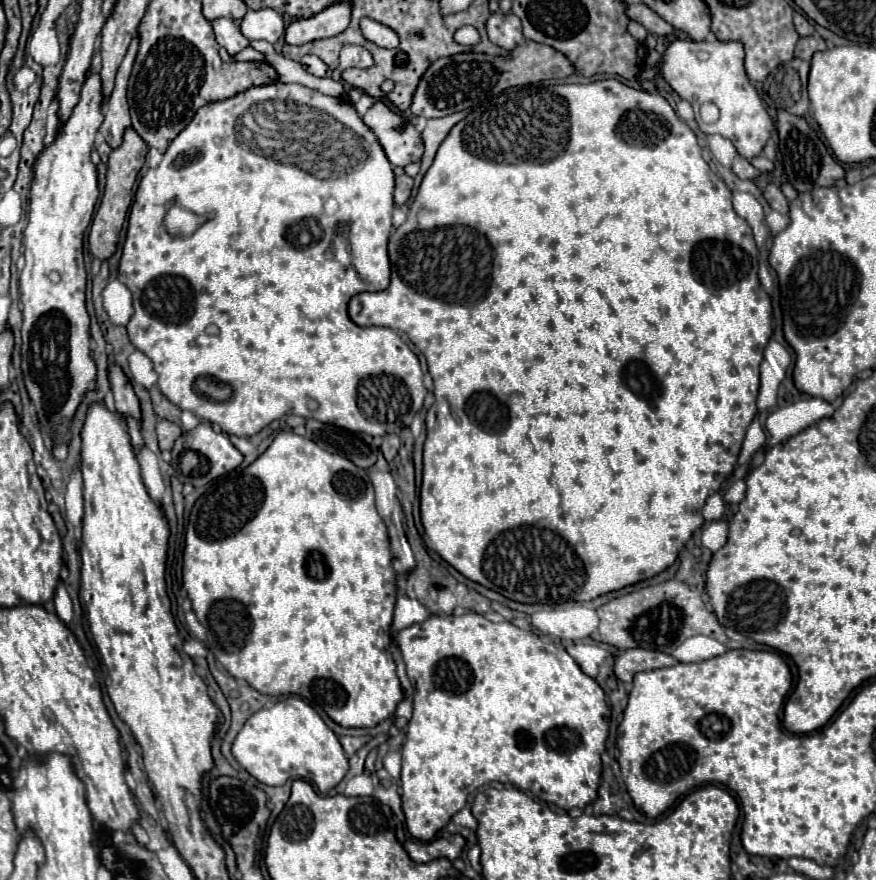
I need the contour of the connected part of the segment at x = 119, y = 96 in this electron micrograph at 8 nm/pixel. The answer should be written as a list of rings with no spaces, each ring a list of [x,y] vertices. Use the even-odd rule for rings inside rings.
[[[138,38],[132,40],[120,68],[116,74],[116,86],[110,96],[110,102],[104,108],[104,122],[100,126],[100,134],[108,142],[112,150],[116,150],[122,144],[124,132],[132,126],[130,124],[130,112],[128,112],[128,102],[126,102],[126,88],[128,88],[128,78],[132,72],[132,64],[138,52]]]

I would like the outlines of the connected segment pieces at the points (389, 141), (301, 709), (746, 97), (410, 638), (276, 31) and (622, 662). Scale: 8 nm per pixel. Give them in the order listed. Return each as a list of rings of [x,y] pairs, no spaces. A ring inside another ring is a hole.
[[[378,100],[362,120],[374,130],[392,166],[406,166],[422,158],[422,134],[416,130],[414,122],[394,110],[390,110],[382,100]]]
[[[290,696],[286,700],[280,700],[272,706],[258,710],[256,714],[252,714],[248,718],[248,722],[244,724],[244,728],[238,732],[238,736],[232,744],[232,754],[246,772],[250,772],[258,782],[268,784],[268,786],[284,786],[288,780],[302,778],[302,780],[314,782],[318,786],[318,790],[326,794],[336,784],[340,784],[348,772],[348,758],[342,750],[340,740],[326,726],[326,722],[318,716],[318,712],[298,696]]]
[[[674,38],[664,50],[660,64],[646,66],[642,72],[646,80],[652,80],[656,74],[662,74],[662,78],[672,86],[672,90],[680,98],[694,104],[694,108],[704,102],[712,102],[720,108],[720,120],[716,124],[698,122],[704,134],[720,134],[732,140],[738,154],[748,160],[762,152],[766,140],[775,129],[775,124],[761,96],[744,72],[744,46],[740,42],[696,42],[686,38]]]
[[[470,612],[464,616],[436,616],[432,614],[428,620],[420,624],[412,624],[404,630],[398,632],[396,636],[398,648],[402,652],[402,658],[406,662],[406,672],[408,678],[414,684],[414,714],[408,722],[408,732],[406,732],[406,744],[402,746],[402,810],[406,814],[406,826],[408,832],[418,838],[418,840],[432,840],[438,830],[442,830],[450,818],[466,806],[466,796],[478,790],[484,784],[490,782],[502,782],[502,784],[514,784],[516,788],[542,798],[550,804],[556,804],[564,810],[580,808],[584,810],[588,804],[592,804],[598,798],[598,786],[600,786],[600,774],[602,774],[602,752],[606,750],[606,738],[608,738],[608,720],[610,720],[610,706],[606,704],[606,694],[598,686],[594,678],[582,672],[578,662],[566,652],[564,646],[558,646],[554,642],[548,642],[540,638],[538,634],[526,632],[506,620],[502,622],[492,622],[482,614]]]
[[[272,8],[248,10],[242,18],[240,30],[248,40],[266,40],[274,44],[278,38],[284,36],[284,18]]]
[[[630,648],[624,650],[616,662],[614,662],[614,674],[622,682],[632,682],[634,674],[640,670],[656,670],[656,668],[666,668],[674,666],[676,658],[668,656],[658,650],[644,650],[644,648]]]

